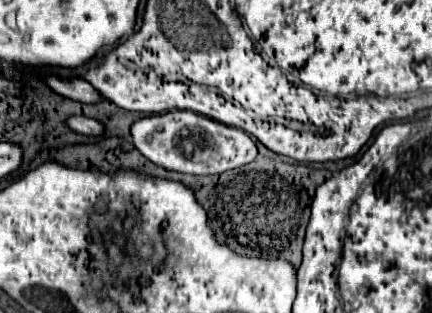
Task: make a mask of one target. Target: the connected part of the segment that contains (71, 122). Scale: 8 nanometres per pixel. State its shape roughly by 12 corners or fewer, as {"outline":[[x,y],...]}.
{"outline":[[86,116],[66,120],[80,134],[98,136],[104,132],[98,120]]}

